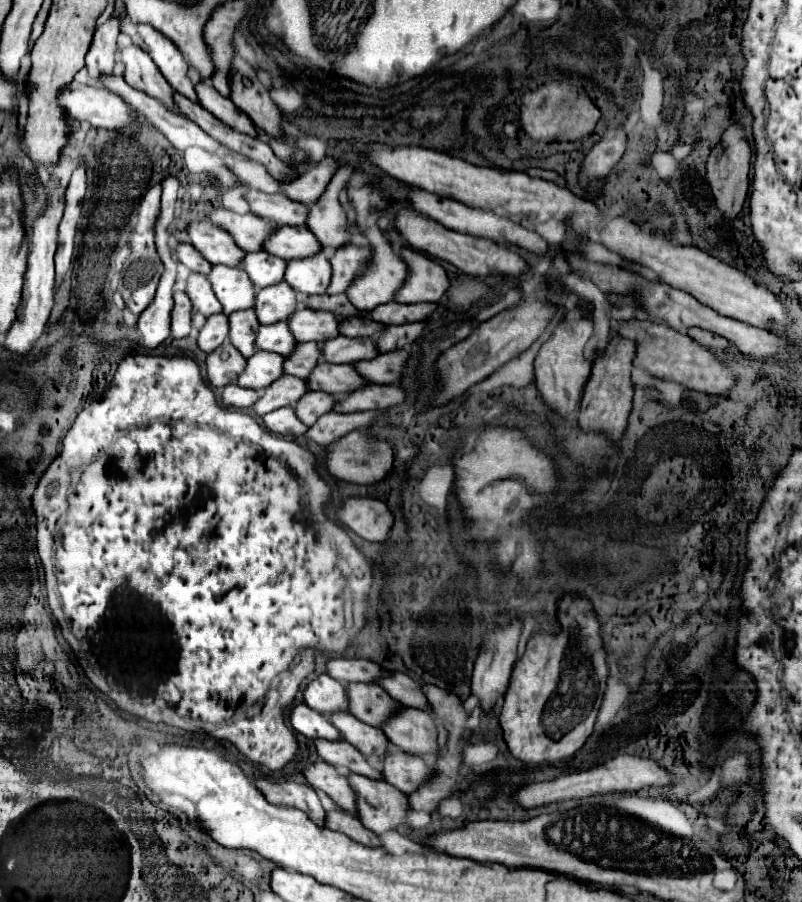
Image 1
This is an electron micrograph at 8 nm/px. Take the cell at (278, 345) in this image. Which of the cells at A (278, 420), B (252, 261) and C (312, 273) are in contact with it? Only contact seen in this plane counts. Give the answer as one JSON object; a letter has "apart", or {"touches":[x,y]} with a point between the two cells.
{"A":"apart","B":"apart","C":"apart"}

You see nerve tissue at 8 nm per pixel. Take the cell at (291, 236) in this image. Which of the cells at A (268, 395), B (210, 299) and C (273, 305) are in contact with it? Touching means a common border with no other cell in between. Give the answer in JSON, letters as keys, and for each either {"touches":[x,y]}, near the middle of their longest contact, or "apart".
{"A":"apart","B":"apart","C":"apart"}

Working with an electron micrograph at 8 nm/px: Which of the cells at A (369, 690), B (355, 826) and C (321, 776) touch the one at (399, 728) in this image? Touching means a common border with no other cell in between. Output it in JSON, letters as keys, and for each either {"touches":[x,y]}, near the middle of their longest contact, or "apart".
{"A":{"touches":[392,716]},"B":"apart","C":"apart"}

